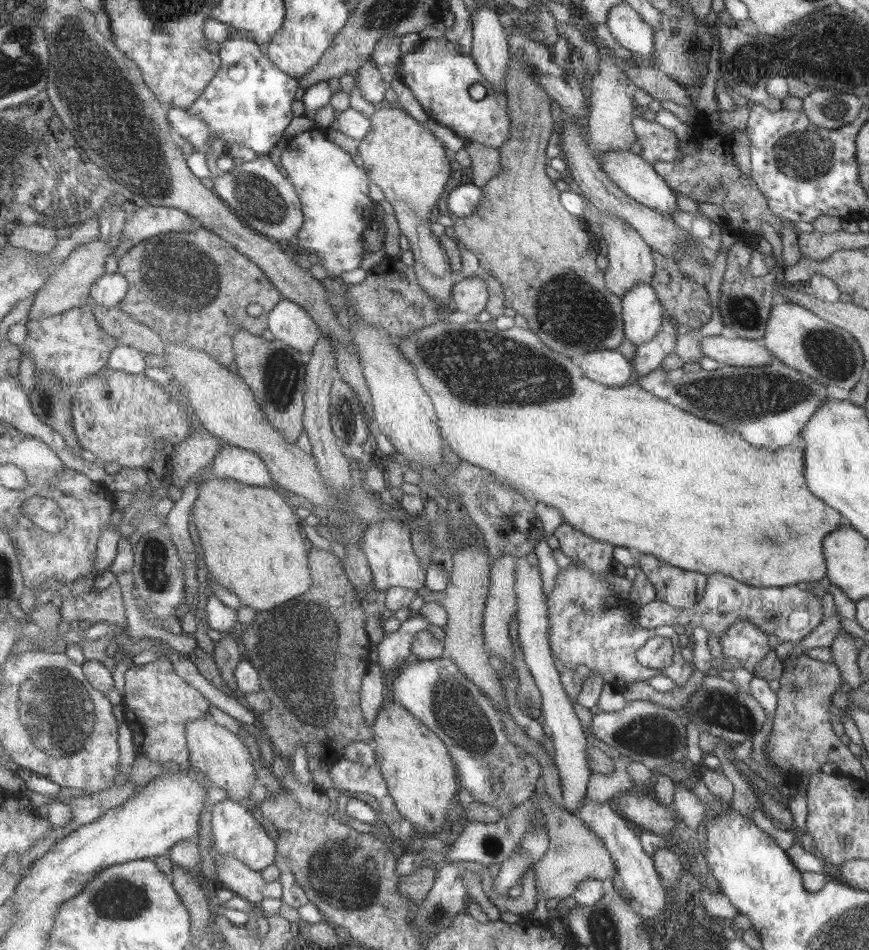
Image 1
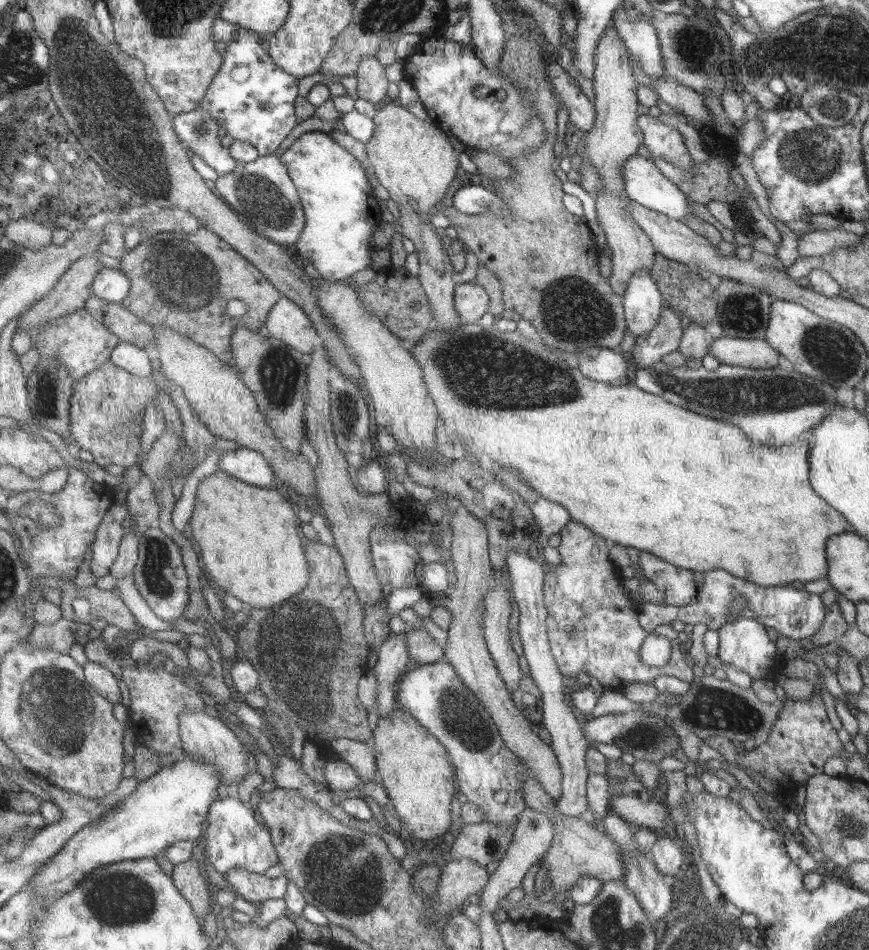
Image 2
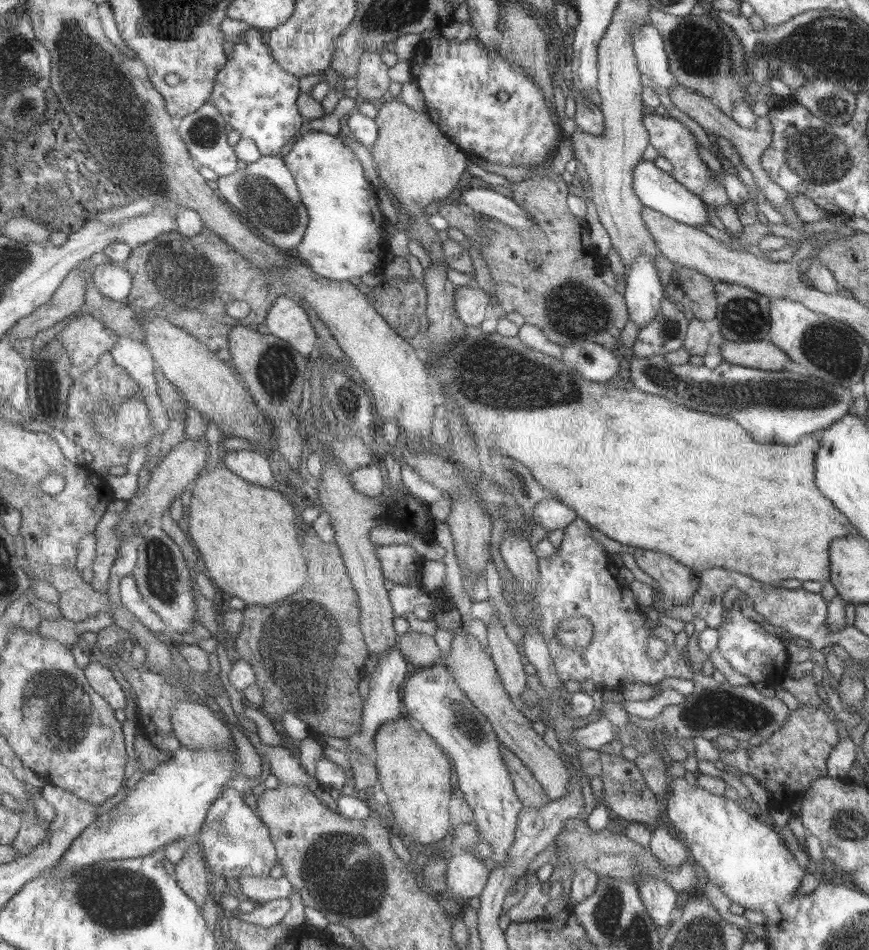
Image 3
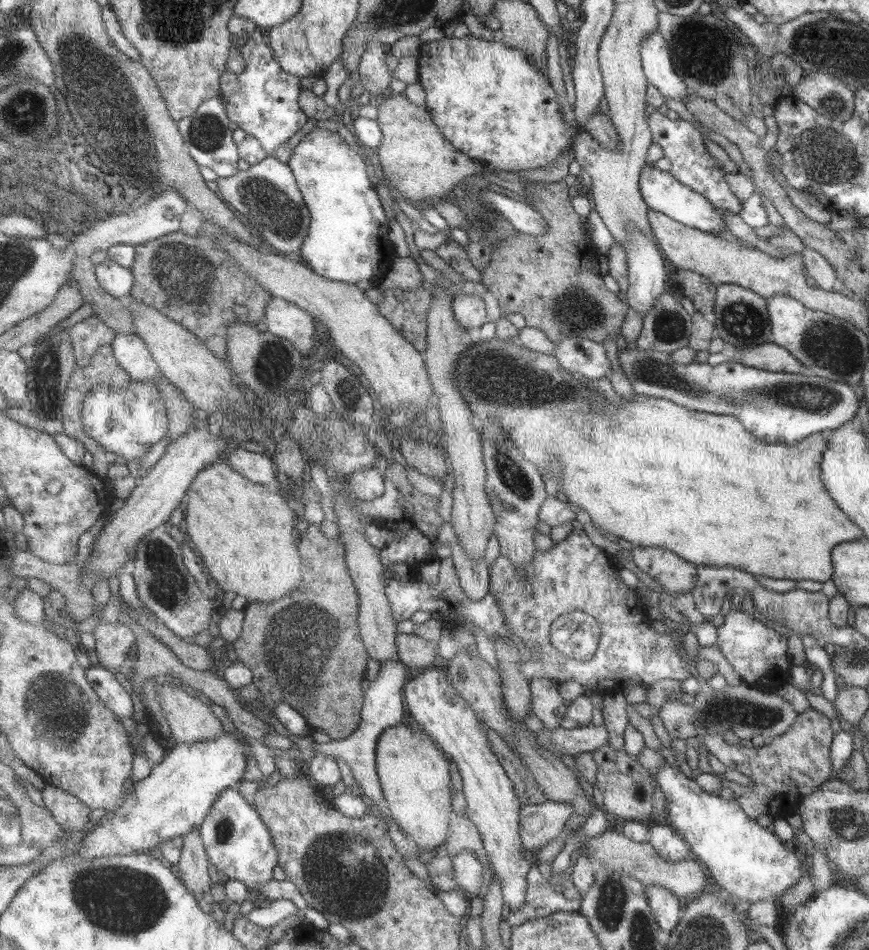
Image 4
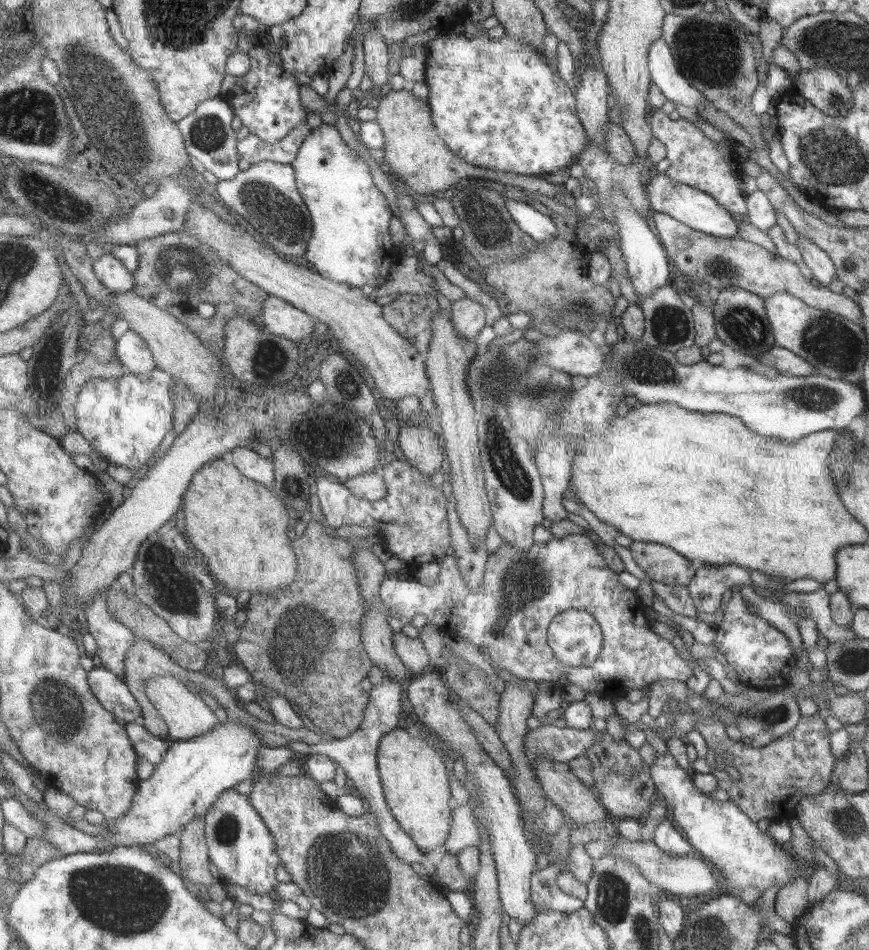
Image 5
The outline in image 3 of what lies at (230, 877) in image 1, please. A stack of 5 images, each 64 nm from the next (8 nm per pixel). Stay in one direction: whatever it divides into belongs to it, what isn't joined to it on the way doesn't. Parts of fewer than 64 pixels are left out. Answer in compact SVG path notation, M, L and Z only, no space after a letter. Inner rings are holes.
M283 876L283 878L243 878L241 882L241 892L243 898L249 896L249 900L255 900L259 904L267 904L271 900L285 900L297 892L295 884Z

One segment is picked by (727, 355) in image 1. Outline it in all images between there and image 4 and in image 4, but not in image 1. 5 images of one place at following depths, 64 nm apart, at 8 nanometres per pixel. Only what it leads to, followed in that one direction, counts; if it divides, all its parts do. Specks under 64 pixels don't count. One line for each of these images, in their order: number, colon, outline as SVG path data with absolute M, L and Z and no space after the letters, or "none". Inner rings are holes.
2: M717 338L711 342L711 354L717 358L719 364L729 364L737 368L753 368L753 370L767 370L777 368L779 352L767 344L767 340L743 340L743 338Z
3: M755 340L755 342L723 342L717 350L723 356L723 362L739 364L745 368L757 368L765 372L783 372L787 364L793 360L771 340Z
4: M767 342L753 346L749 350L741 350L741 364L765 372L789 372L789 374L799 374L801 368L805 368L789 350Z

